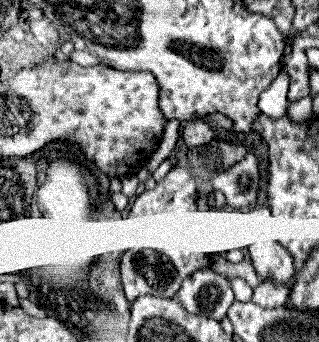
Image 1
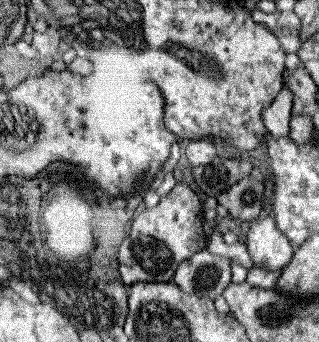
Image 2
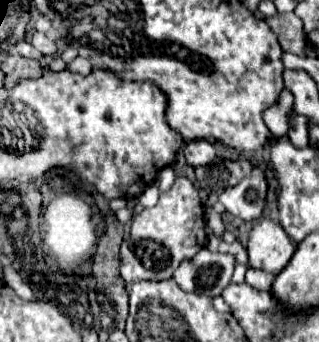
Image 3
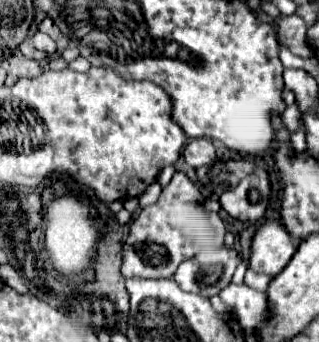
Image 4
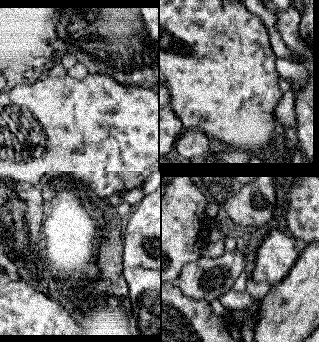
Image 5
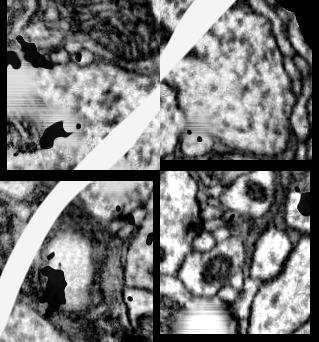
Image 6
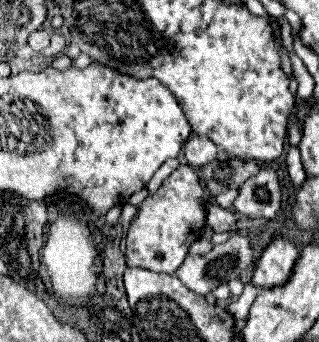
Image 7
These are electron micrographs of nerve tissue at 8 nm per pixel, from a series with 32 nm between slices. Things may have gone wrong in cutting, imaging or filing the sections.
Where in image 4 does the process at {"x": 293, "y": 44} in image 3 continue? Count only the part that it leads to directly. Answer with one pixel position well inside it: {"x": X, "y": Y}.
{"x": 292, "y": 29}

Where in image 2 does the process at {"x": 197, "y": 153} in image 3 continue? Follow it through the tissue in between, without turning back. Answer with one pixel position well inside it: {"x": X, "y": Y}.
{"x": 202, "y": 152}

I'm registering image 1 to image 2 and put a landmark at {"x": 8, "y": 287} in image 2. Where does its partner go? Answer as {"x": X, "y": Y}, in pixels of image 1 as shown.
{"x": 11, "y": 301}

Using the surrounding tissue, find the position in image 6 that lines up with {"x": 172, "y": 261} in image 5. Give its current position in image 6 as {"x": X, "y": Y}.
{"x": 169, "y": 254}

